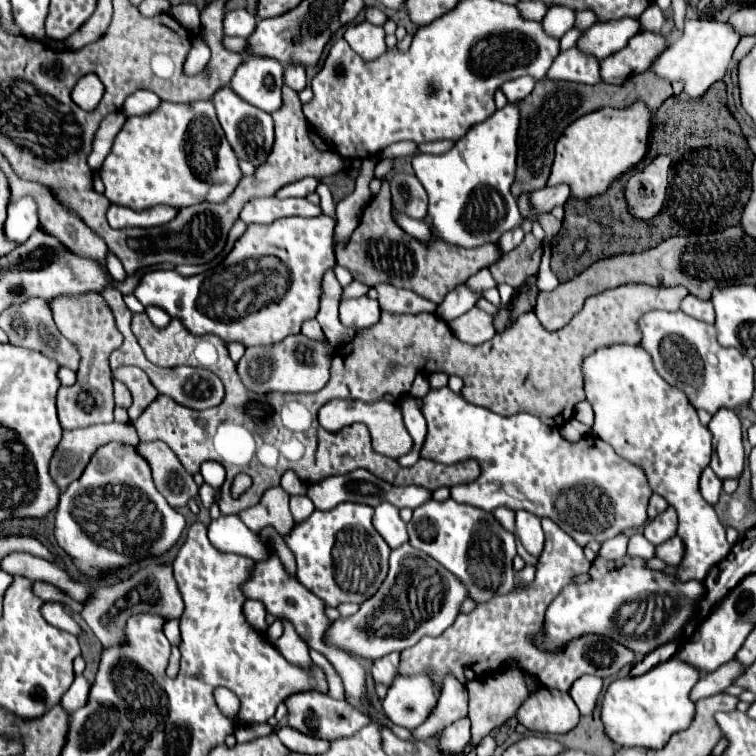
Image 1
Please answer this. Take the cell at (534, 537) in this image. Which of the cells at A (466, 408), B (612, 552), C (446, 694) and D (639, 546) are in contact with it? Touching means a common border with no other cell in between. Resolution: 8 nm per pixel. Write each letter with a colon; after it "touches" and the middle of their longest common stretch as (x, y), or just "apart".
A: touches (530, 512)
B: apart
C: apart
D: apart

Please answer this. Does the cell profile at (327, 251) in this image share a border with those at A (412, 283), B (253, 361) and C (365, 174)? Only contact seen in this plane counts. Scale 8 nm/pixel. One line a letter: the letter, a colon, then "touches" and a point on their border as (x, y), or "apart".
A: touches (335, 256)
B: touches (273, 343)
C: touches (333, 235)

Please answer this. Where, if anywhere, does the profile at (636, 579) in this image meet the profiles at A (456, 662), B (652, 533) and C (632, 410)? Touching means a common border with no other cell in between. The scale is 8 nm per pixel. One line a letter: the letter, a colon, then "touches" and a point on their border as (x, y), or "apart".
A: touches (574, 639)
B: apart
C: touches (688, 580)

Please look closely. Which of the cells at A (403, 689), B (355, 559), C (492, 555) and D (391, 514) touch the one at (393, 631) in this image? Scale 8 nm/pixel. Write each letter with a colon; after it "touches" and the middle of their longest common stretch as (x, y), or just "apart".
A: apart
B: touches (382, 581)
C: touches (441, 565)
D: touches (400, 545)

